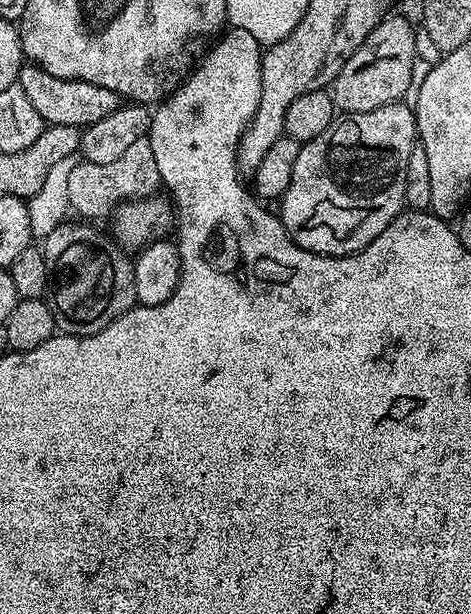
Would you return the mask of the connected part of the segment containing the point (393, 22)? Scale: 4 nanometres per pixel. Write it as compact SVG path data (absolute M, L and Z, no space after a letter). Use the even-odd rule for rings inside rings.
M394 16L391 20L383 18L378 21L377 26L368 34L368 38L364 38L364 42L351 54L348 62L344 62L340 74L334 79L332 95L334 107L339 113L376 110L380 106L399 103L409 93L412 82L412 62L416 54L415 31L415 25L410 25L402 16Z

